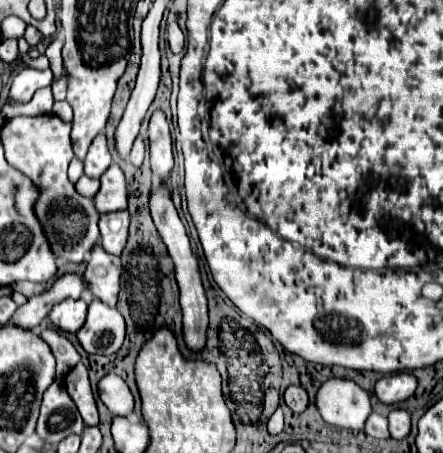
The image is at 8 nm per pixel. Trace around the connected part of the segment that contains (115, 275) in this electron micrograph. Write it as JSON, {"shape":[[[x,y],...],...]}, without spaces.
{"shape":[[[95,246],[91,250],[91,258],[85,270],[85,280],[91,286],[91,292],[95,298],[105,302],[107,306],[117,304],[117,294],[121,288],[121,258],[111,256],[103,250],[103,246]]]}

